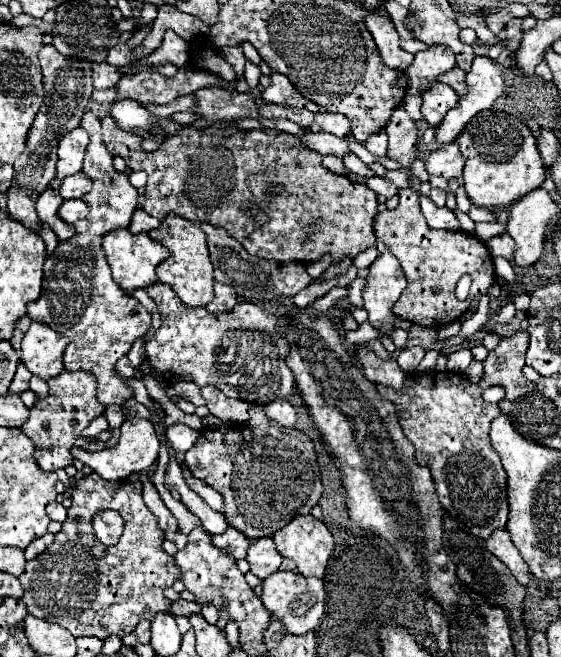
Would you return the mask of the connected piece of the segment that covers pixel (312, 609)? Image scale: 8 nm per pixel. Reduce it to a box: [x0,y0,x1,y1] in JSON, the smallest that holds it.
[262,570,326,634]

